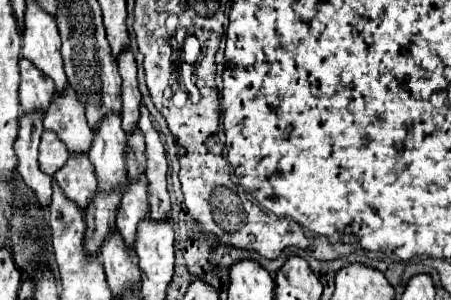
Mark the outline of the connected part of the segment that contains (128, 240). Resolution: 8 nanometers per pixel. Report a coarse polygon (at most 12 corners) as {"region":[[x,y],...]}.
{"region":[[130,181],[116,215],[118,231],[134,249],[136,229],[148,217],[148,185]]}

